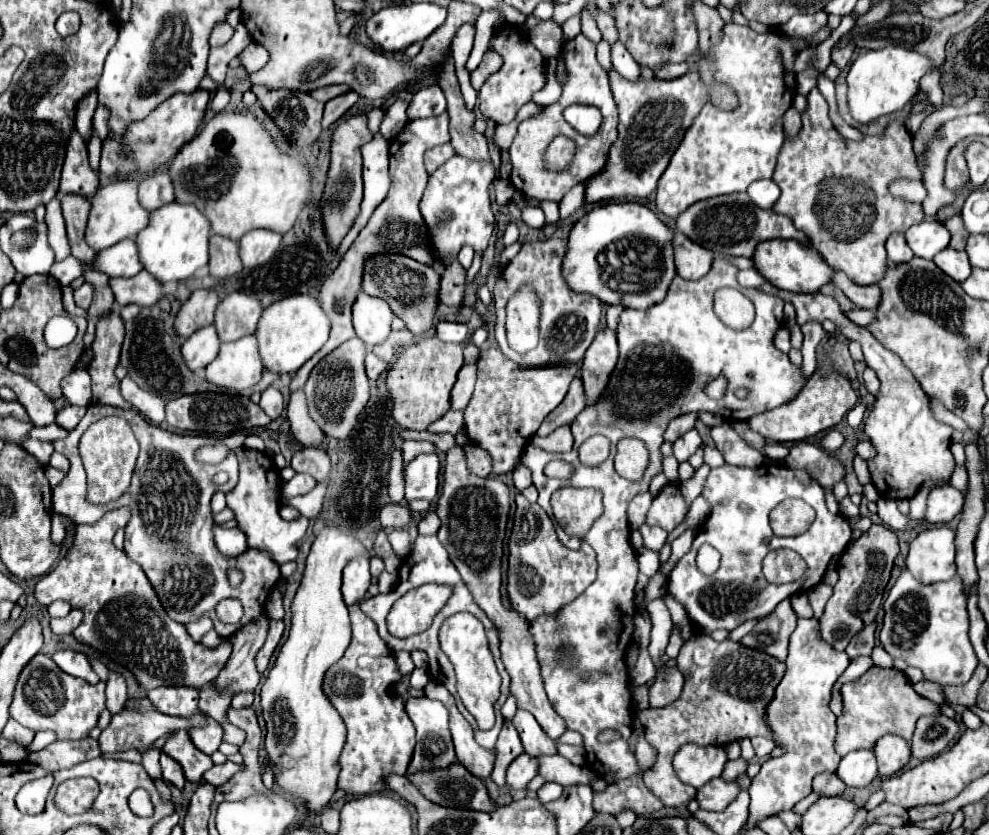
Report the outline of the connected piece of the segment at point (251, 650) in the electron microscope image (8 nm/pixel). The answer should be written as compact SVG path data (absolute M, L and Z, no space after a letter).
M262 612L252 624L246 624L228 638L232 644L232 656L214 680L214 688L228 690L230 694L252 692L260 682L254 656L262 648L268 634L268 614Z

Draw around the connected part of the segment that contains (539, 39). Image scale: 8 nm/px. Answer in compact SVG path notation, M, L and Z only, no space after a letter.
M552 20L542 22L530 32L530 42L544 54L544 58L556 58L562 50L562 28Z

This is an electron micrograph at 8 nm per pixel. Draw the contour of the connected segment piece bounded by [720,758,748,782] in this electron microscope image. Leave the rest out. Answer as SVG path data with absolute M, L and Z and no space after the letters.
M738 758L738 760L732 760L732 762L728 762L726 764L726 768L722 770L722 774L720 774L720 778L724 780L724 782L732 782L738 774L742 774L742 772L746 772L746 760L744 758Z

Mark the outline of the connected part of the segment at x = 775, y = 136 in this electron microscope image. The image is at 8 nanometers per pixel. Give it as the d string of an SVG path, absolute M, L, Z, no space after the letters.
M738 24L724 28L724 38L716 46L716 62L702 60L700 76L708 88L712 88L712 80L732 86L738 92L738 106L724 112L708 102L700 110L658 180L656 206L662 214L676 220L700 200L746 192L752 182L772 176L778 148L784 142L782 116L790 108L796 92L794 60L796 50L782 32L758 34Z

